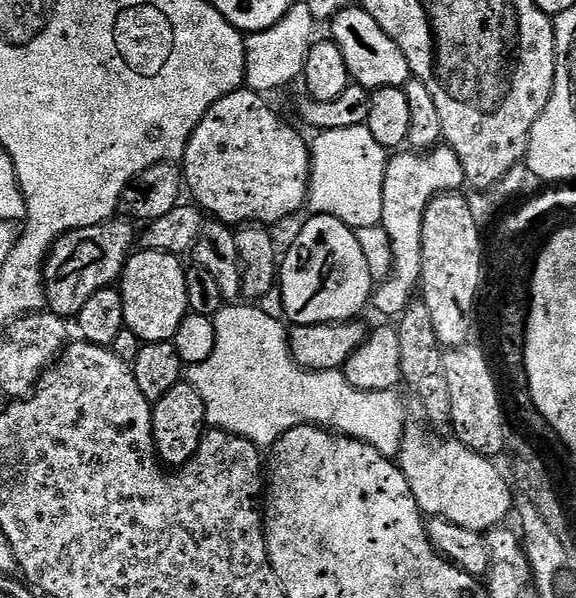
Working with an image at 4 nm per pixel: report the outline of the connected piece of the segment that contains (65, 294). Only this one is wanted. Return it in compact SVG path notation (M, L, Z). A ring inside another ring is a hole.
M114 217L104 223L63 233L42 264L45 306L60 316L76 317L92 293L117 284L132 254L133 243L136 243L134 227L133 222Z

